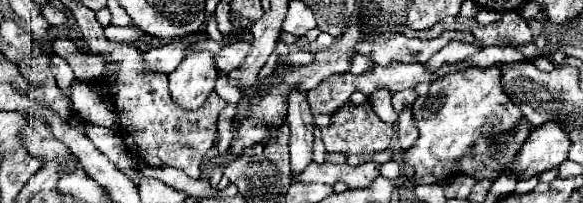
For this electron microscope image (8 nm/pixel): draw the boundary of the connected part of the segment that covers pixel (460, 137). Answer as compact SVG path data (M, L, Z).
M501 64L485 70L469 68L463 74L447 74L431 82L429 94L415 100L413 116L419 128L419 140L405 152L403 164L423 170L423 176L417 176L417 184L433 184L441 180L451 172L455 162L471 150L471 144L479 136L503 134L511 130L519 118L523 118L519 106L515 106L503 92L501 76Z

